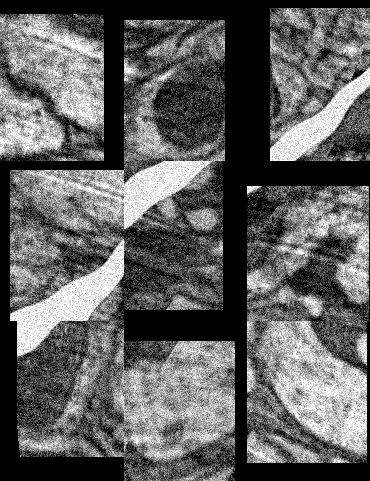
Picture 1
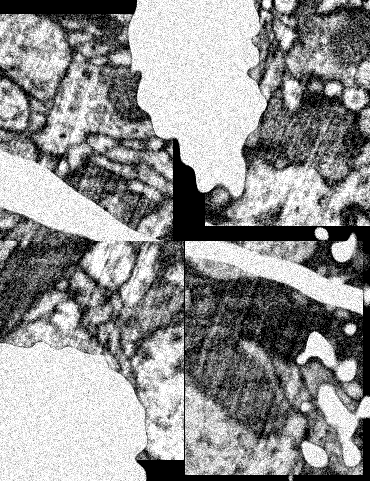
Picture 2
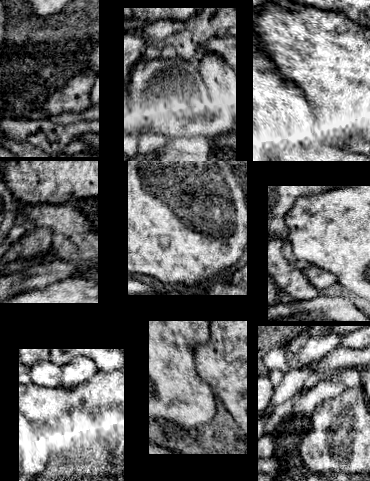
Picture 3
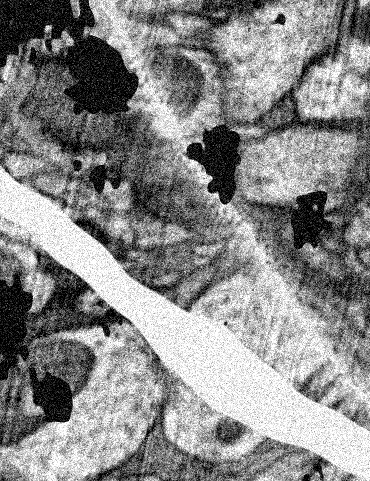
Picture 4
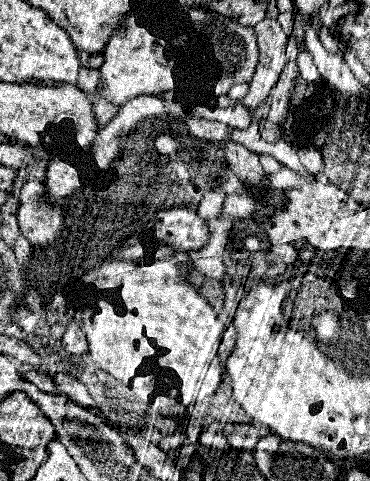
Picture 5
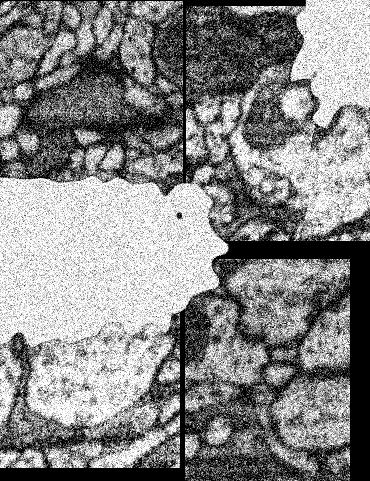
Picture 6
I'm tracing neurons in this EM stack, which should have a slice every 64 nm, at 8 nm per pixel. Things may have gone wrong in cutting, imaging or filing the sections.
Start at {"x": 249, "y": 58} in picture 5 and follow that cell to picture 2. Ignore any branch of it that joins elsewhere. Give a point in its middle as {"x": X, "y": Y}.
{"x": 122, "y": 105}

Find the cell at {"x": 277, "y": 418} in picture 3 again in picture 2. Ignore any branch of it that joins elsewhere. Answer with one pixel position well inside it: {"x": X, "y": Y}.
{"x": 149, "y": 268}

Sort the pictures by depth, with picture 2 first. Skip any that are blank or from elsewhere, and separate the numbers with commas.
2, 5, 6, 1, 4, 3

